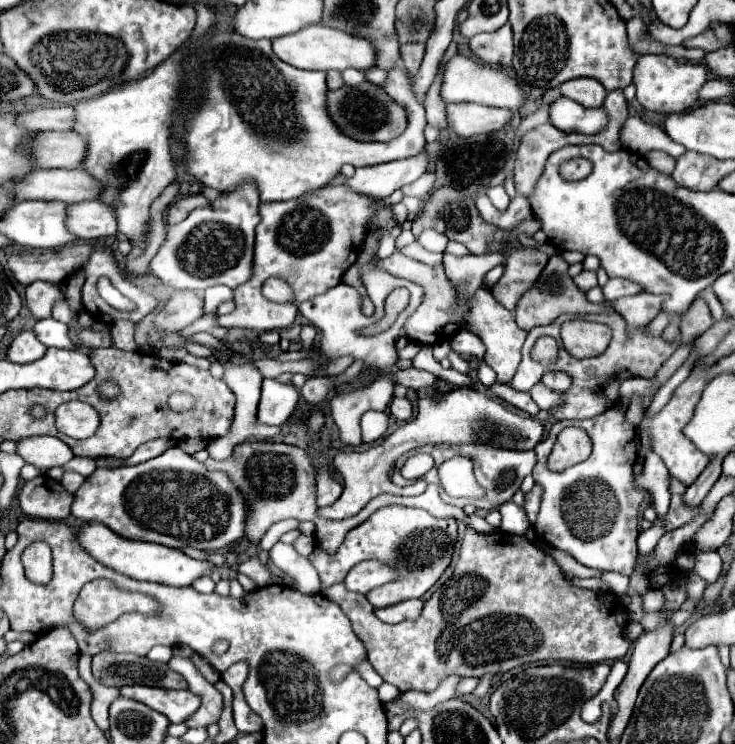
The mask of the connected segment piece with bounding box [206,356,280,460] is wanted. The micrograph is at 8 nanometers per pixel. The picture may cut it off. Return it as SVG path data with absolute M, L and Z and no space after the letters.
M226 356L222 360L222 366L224 366L224 382L228 384L228 388L234 392L236 396L236 414L234 414L234 422L232 422L232 428L228 430L226 436L222 438L216 438L214 442L210 442L206 448L210 452L212 458L216 460L224 460L232 454L232 448L244 440L250 440L250 438L260 438L260 440L266 440L266 438L272 438L280 432L278 426L262 426L256 422L256 408L258 408L258 400L260 400L260 386L262 386L262 376L260 372L254 368L254 364L232 364L230 358Z

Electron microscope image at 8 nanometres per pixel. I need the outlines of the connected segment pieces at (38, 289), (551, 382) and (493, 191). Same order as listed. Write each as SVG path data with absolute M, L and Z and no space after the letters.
M38 280L26 288L26 304L36 320L50 318L54 302L62 296L64 296L64 282L52 284L52 282Z
M550 372L550 374L544 374L540 381L546 388L550 390L556 390L556 392L566 392L572 384L570 376L564 374L564 372Z
M502 186L490 188L490 190L488 190L488 198L492 200L492 204L494 204L498 210L506 210L508 204L510 204L510 198L508 198L508 194L504 192Z

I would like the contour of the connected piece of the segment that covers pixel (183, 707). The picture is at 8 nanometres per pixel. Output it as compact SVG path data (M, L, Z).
M136 684L136 686L122 686L120 694L162 712L172 724L184 722L200 706L200 698L190 690L164 690Z

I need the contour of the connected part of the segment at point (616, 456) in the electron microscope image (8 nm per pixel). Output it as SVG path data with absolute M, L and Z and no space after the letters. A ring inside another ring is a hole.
M612 406L600 416L586 420L556 422L536 448L538 464L534 468L534 482L542 488L542 504L538 520L534 524L536 534L546 544L570 552L578 562L596 570L610 570L630 576L636 570L636 538L638 538L638 510L646 498L646 490L634 484L632 466L638 458L636 452L636 426L626 420L626 410ZM578 426L592 438L592 454L586 462L580 462L562 472L550 472L546 466L548 454L560 430Z

